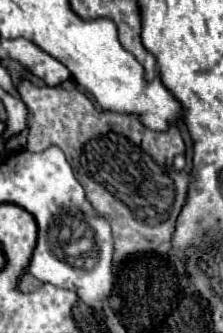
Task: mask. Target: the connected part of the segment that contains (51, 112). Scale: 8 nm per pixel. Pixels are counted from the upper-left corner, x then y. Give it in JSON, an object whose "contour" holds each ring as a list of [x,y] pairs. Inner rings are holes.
{"contour":[[[23,79],[17,87],[21,99],[27,103],[29,115],[27,115],[27,149],[33,153],[39,153],[51,145],[57,145],[65,151],[67,159],[75,171],[75,177],[83,183],[89,203],[95,207],[95,211],[105,217],[111,223],[113,239],[115,239],[115,257],[113,265],[119,265],[123,257],[143,251],[157,251],[163,243],[171,241],[175,231],[177,215],[181,213],[181,207],[187,199],[189,179],[187,173],[177,171],[173,167],[175,155],[183,155],[187,151],[185,141],[181,133],[173,127],[167,133],[157,133],[141,125],[141,121],[135,115],[119,115],[111,111],[99,111],[85,93],[81,93],[75,85],[75,81],[65,81],[57,87],[35,87],[31,81]]]}

